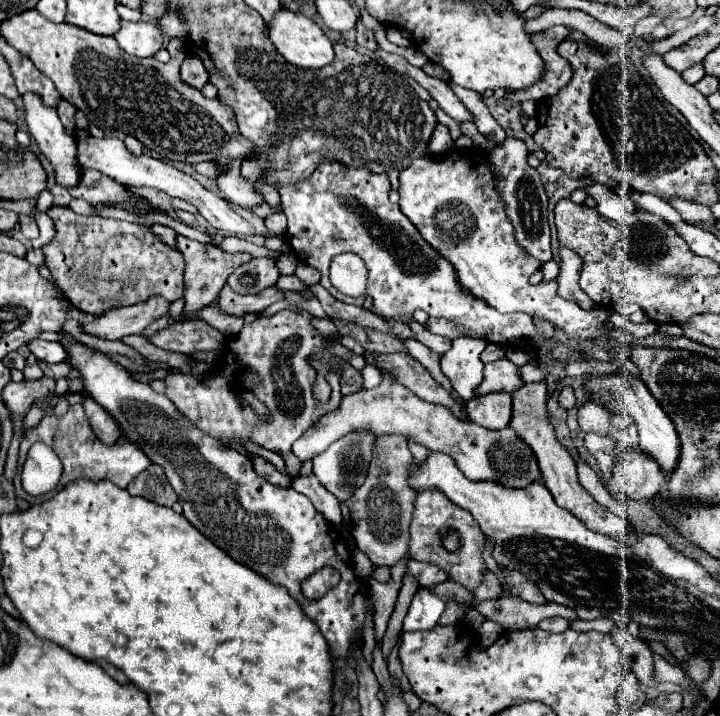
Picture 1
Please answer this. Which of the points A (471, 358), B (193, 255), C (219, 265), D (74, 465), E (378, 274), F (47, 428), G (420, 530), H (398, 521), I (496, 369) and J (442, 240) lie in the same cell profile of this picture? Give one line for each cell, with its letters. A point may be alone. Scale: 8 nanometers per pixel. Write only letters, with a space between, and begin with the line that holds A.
A
B C
D F
E
G
H
I
J

